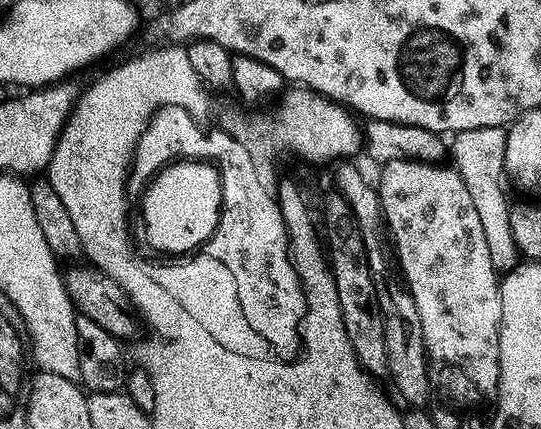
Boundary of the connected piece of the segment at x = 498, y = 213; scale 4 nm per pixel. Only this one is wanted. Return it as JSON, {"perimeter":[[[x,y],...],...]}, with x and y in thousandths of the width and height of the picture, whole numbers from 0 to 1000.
{"perimeter":[[[926,296],[908,301],[871,301],[854,305],[843,317],[845,324],[834,333],[834,371],[839,371],[839,392],[856,413],[863,445],[871,452],[871,469],[876,471],[878,490],[885,499],[885,515],[893,524],[893,543],[900,552],[900,580],[908,580],[908,608],[921,636],[950,632],[959,618],[959,587],[952,571],[952,552],[945,543],[943,490],[945,473],[939,473],[933,455],[935,366],[937,366],[937,312]]]}

